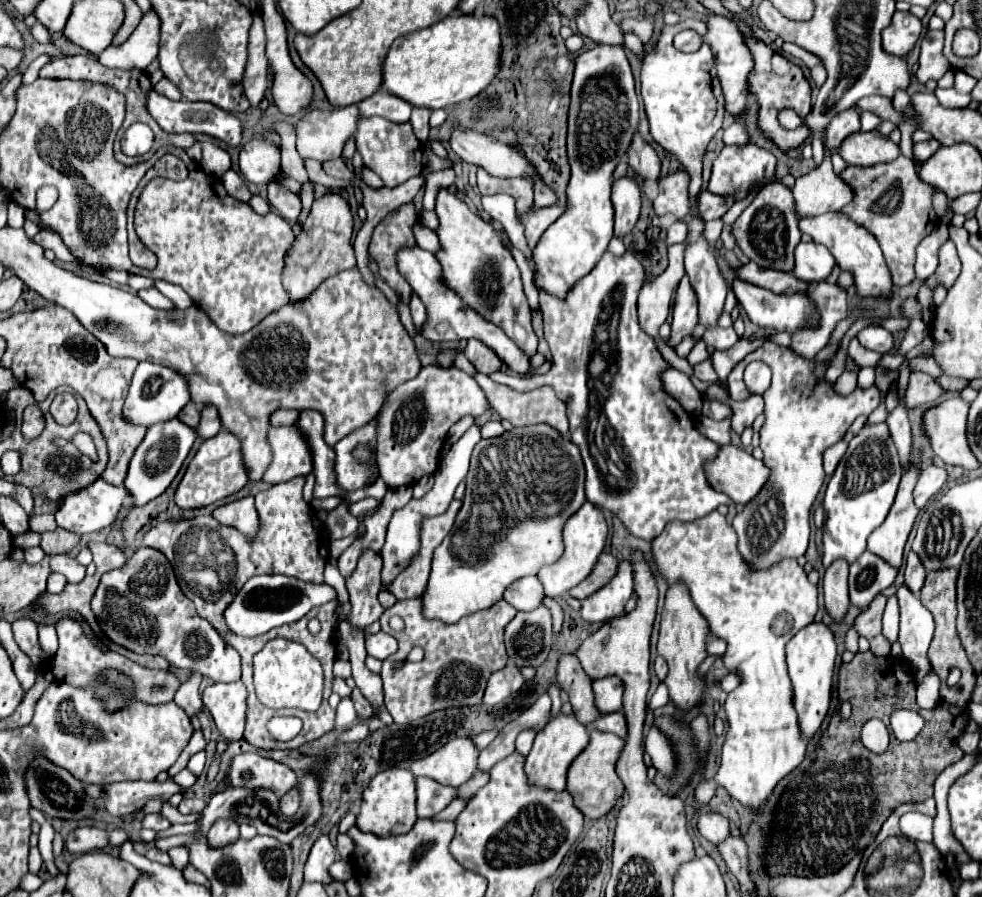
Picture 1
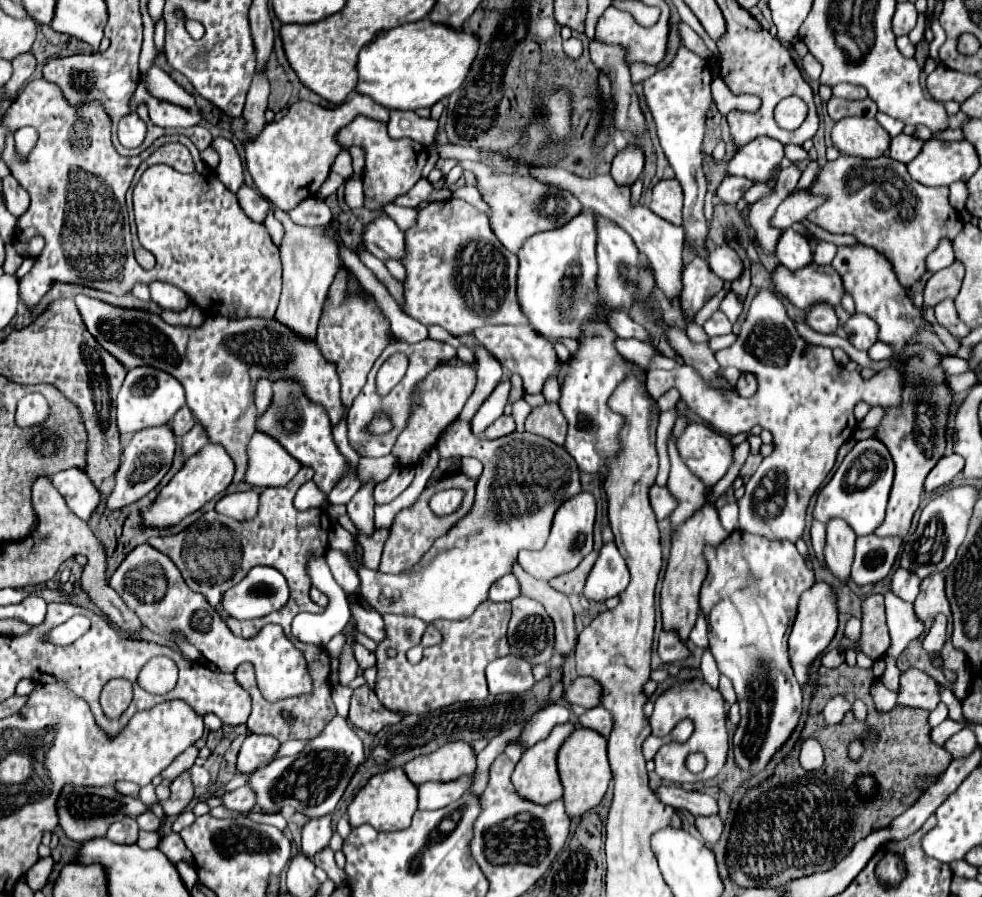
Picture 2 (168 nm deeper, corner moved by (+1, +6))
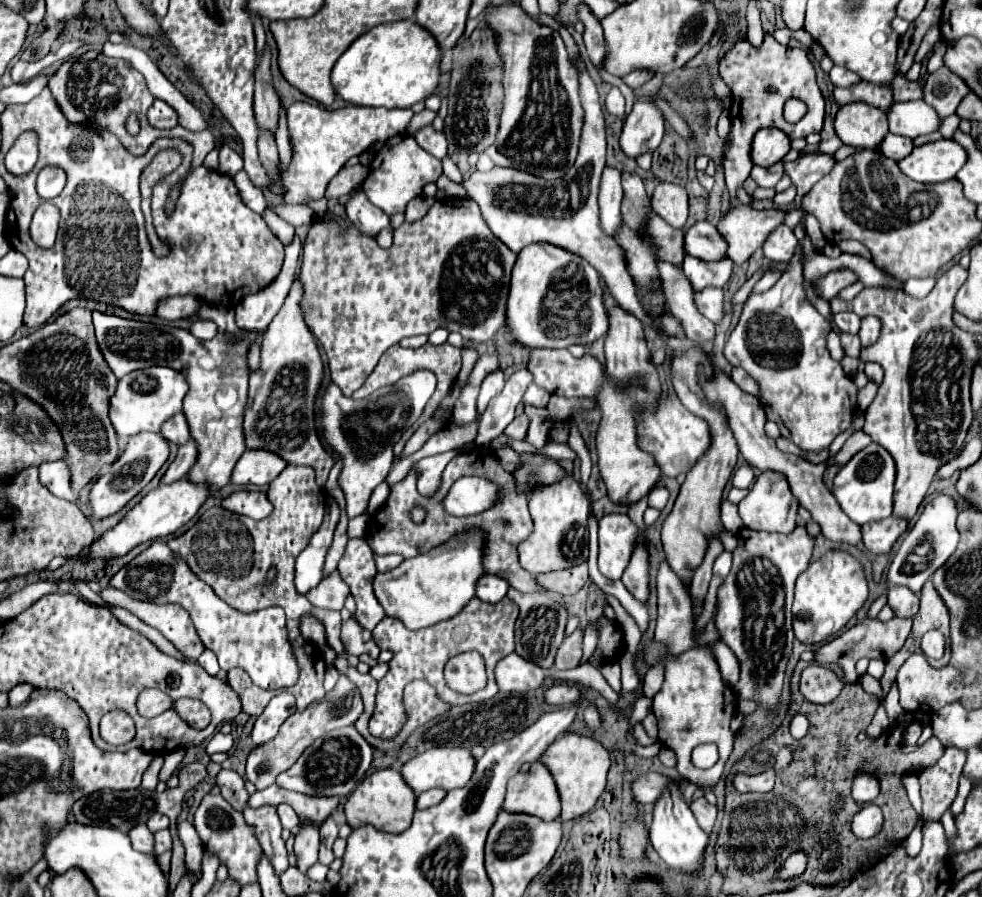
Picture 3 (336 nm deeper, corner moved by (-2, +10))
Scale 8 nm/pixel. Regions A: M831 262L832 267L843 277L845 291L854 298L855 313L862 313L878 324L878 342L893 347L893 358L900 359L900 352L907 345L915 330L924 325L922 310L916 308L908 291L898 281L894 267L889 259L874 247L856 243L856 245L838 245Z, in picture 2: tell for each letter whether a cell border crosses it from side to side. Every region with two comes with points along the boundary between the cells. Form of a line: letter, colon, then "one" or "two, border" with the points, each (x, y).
A: one

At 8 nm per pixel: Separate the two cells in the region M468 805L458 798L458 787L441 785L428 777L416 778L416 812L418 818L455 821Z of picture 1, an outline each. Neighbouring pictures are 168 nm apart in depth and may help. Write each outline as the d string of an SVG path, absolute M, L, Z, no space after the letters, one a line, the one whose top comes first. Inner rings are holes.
M428 777L416 778L416 812L418 818L434 818L458 798L458 787L441 785Z
M457 798L450 803L449 806L443 809L443 812L439 812L438 815L435 815L434 818L435 820L455 821L459 813L461 813L467 805L468 800Z

